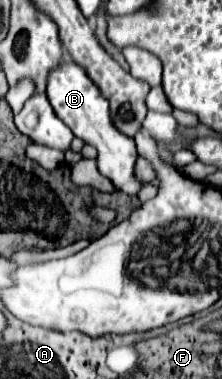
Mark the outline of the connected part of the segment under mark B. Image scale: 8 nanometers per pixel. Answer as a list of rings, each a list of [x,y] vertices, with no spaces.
[[[72,60],[60,64],[48,78],[46,94],[48,94],[48,100],[50,100],[56,116],[72,130],[72,134],[76,138],[84,140],[84,144],[90,144],[98,150],[98,156],[96,156],[98,170],[106,178],[110,178],[118,190],[122,190],[130,196],[136,196],[140,190],[140,182],[134,178],[134,164],[138,158],[136,144],[132,138],[124,136],[122,132],[118,132],[114,128],[114,124],[110,120],[110,112],[108,112],[108,102],[98,92],[98,86],[86,76],[86,72]]]

